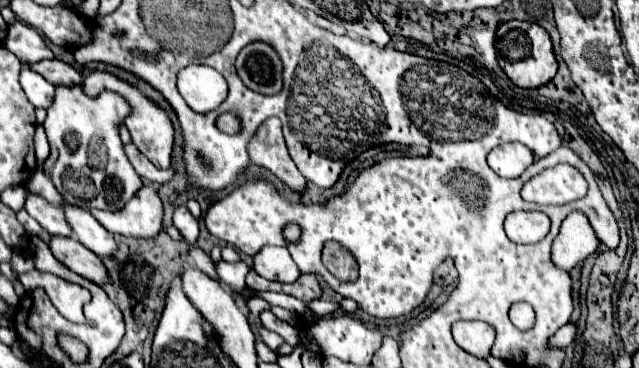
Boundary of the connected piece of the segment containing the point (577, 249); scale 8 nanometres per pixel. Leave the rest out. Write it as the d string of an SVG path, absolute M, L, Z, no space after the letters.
M574 211L563 221L557 239L553 241L553 261L571 271L575 265L597 253L599 237L593 231L589 219L580 211Z

